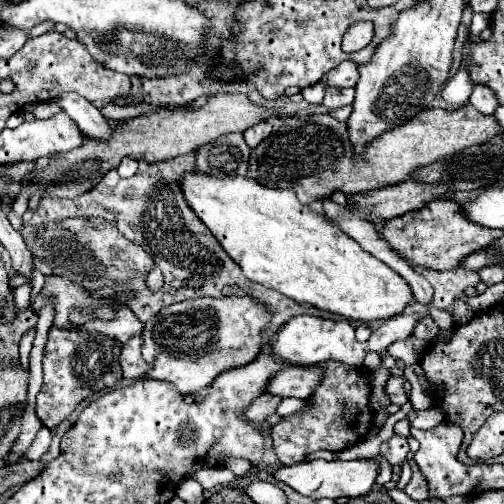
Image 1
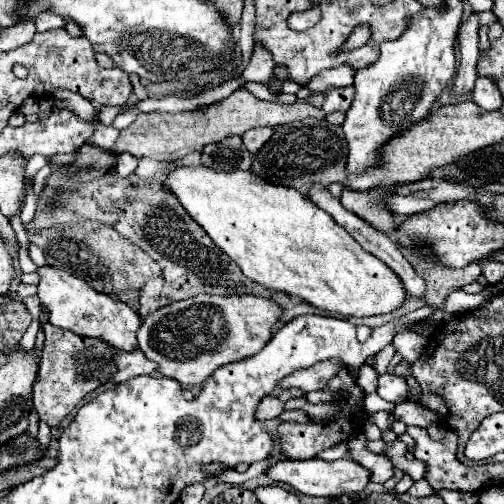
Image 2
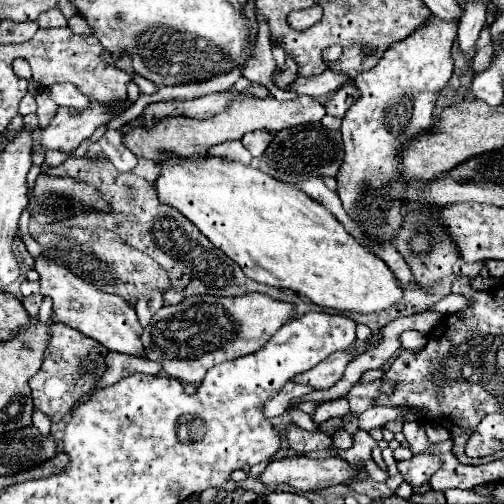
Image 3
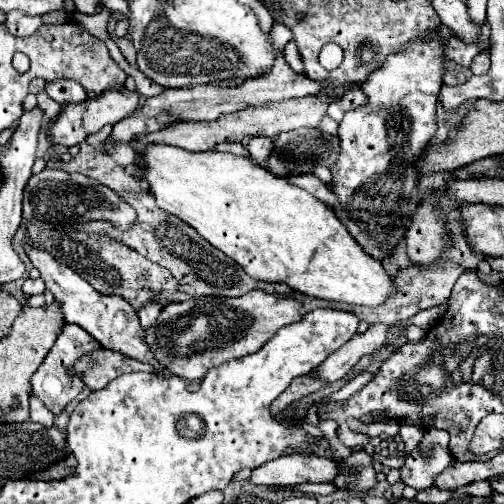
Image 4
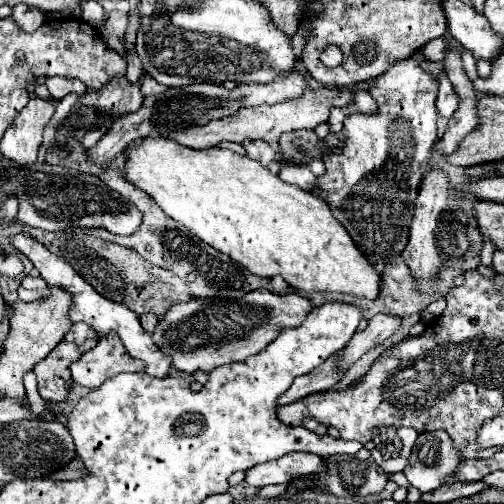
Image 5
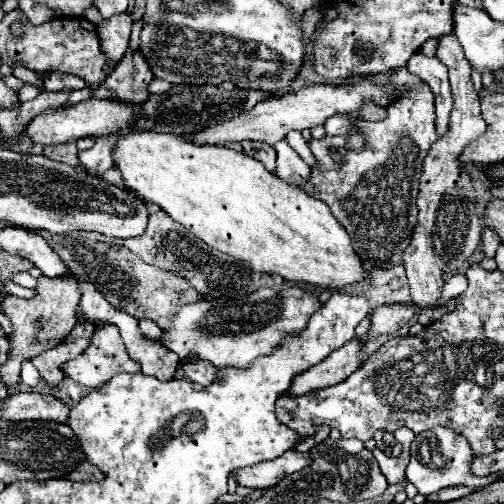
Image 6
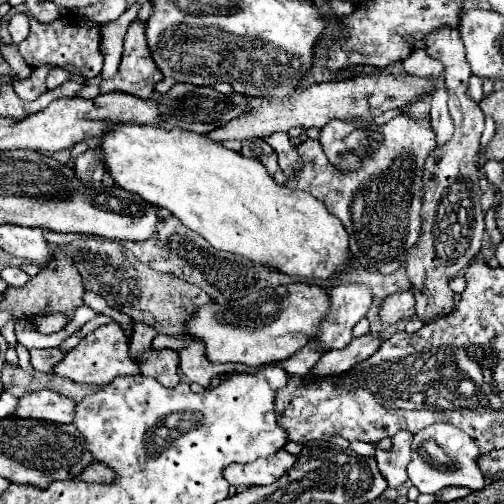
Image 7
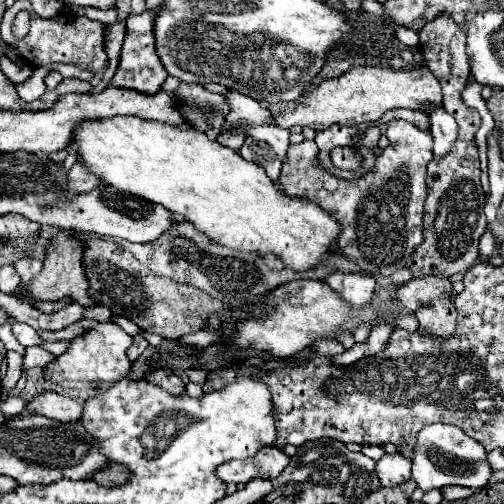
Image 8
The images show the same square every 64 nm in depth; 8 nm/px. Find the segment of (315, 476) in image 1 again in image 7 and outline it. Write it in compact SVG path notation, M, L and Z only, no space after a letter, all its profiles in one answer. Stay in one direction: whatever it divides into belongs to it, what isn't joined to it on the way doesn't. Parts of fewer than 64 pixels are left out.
M286 450L276 452L276 456L254 460L252 464L230 464L224 468L224 478L232 486L266 486L278 480L286 470L290 470L296 462L296 456L288 454Z

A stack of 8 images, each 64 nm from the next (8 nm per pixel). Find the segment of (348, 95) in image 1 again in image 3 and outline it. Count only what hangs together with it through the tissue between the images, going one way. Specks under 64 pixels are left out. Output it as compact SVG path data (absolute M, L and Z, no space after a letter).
M344 84L340 86L334 96L324 104L326 106L326 112L330 116L336 116L336 118L342 118L346 114L346 110L354 104L354 100L360 98L360 92L354 88L354 84Z

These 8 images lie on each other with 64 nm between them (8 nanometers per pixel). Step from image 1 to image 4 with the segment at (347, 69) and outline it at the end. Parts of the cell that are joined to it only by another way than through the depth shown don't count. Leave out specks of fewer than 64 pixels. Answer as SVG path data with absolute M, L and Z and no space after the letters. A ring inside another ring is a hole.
M274 22L271 30L272 44L278 52L283 52L286 44L292 40L291 29L286 24ZM278 58L268 76L246 80L244 84L240 84L236 88L216 88L212 84L198 84L198 86L192 86L192 88L178 88L178 90L168 88L162 94L158 94L154 98L148 98L144 102L144 106L140 110L136 110L134 114L116 122L114 128L112 128L112 134L110 134L110 142L112 144L128 144L136 136L158 132L166 126L176 124L176 122L216 120L222 114L238 112L238 110L248 108L248 106L260 106L260 104L266 104L266 102L280 102L280 100L288 100L288 98L304 98L304 96L310 96L310 94L320 94L322 88L326 88L324 82L316 82L316 80L310 80L308 76L304 76L304 74L296 74L286 64L284 58Z

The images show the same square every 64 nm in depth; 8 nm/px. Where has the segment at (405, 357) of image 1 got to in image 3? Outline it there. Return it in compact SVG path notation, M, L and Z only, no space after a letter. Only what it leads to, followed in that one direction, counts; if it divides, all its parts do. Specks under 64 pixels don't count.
M406 330L400 336L400 344L404 350L420 350L420 348L424 348L426 342L428 342L428 336L418 330Z

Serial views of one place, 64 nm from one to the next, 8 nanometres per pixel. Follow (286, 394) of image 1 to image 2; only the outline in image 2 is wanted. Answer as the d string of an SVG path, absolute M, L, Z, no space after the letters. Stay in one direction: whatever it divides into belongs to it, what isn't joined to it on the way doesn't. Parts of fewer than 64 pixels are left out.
M324 360L318 362L306 370L298 370L286 378L280 380L280 388L302 388L304 394L314 392L314 390L322 390L328 386L328 382L338 374L338 370L344 364L340 364L340 360Z

